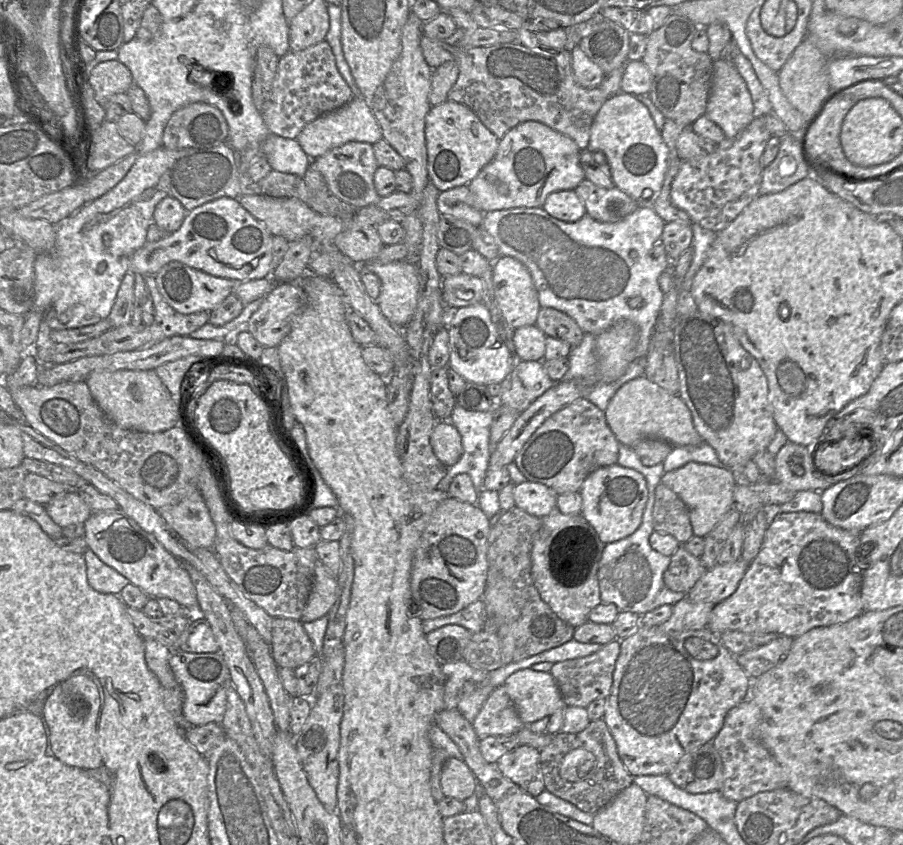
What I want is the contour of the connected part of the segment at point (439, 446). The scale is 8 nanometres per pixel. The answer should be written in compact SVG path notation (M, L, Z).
M437 421L430 443L434 454L446 467L457 463L463 452L461 435L450 421Z

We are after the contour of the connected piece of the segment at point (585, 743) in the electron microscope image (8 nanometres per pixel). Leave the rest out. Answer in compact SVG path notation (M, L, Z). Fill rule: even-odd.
M604 719L590 721L589 725L579 733L560 731L554 734L551 742L540 750L540 769L545 790L570 802L581 811L593 815L606 807L634 780L634 776L626 769L618 754L616 743ZM578 748L590 751L595 756L595 765L589 774L580 781L565 781L559 773L561 761L567 753Z

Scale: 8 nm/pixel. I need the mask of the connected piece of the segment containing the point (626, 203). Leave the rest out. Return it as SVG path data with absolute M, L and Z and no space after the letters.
M584 179L575 188L575 192L585 207L586 215L600 222L618 222L639 206L616 186L600 187L588 179Z

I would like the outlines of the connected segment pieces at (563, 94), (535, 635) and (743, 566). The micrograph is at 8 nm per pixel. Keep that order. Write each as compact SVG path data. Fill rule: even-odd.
M423 34L422 36L421 46L426 61L433 70L442 66L447 61L454 61L458 64L459 75L457 81L455 82L449 93L448 99L462 103L467 107L469 107L479 117L479 119L485 125L485 127L487 127L499 140L502 139L509 130L511 130L513 127L517 126L518 124L523 123L525 121L533 120L533 121L541 122L547 125L548 127L552 128L553 130L570 137L575 141L575 143L578 145L580 150L585 150L588 148L590 130L594 117L596 116L597 112L599 111L603 103L606 101L606 99L609 96L611 96L606 94L600 87L585 88L577 83L572 70L572 55L571 55L571 50L569 49L564 49L558 52L552 52L541 48L529 48L520 42L503 43L492 46L464 48L461 47L460 45L449 44L447 41L432 39L426 36L425 34Z
M518 507L508 511L500 511L491 518L491 529L488 536L488 570L496 571L496 586L505 590L519 610L519 617L512 623L499 626L497 635L500 640L503 665L520 662L544 651L561 646L573 639L574 627L561 620L541 599L534 586L531 575L532 542L541 527L541 518L532 516Z
M741 557L727 564L716 564L705 571L696 585L688 592L687 599L717 605L737 589L750 563Z

